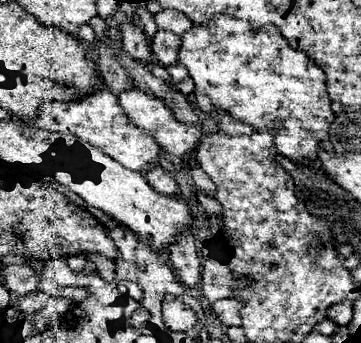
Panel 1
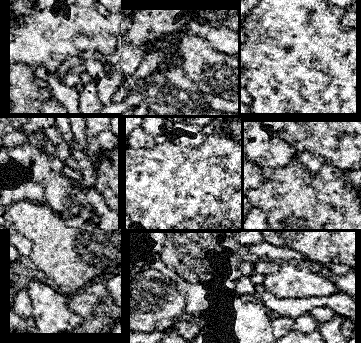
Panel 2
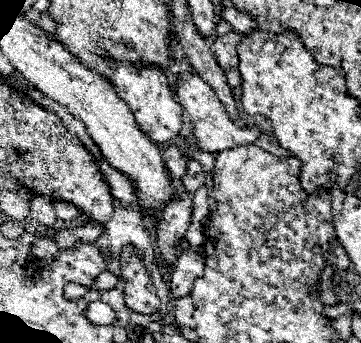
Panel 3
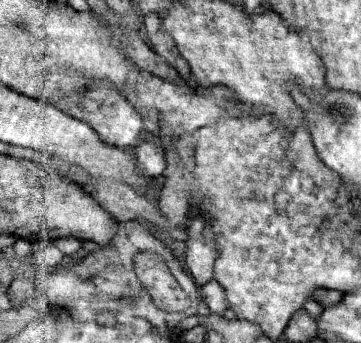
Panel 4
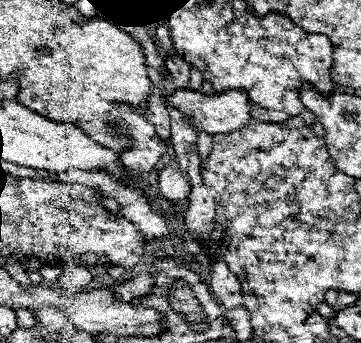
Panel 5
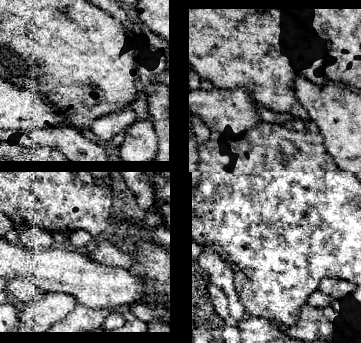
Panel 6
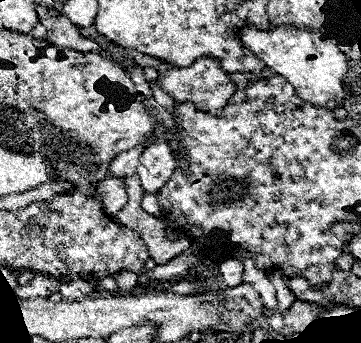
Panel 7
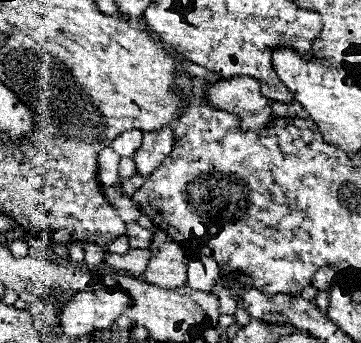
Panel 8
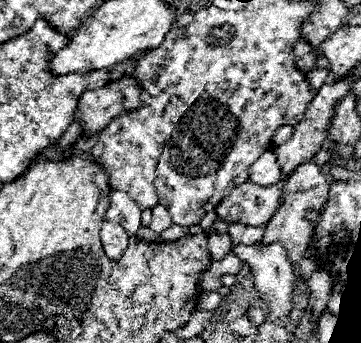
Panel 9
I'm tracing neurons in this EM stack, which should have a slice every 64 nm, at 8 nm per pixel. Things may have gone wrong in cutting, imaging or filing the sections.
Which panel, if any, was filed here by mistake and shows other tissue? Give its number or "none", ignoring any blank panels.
2

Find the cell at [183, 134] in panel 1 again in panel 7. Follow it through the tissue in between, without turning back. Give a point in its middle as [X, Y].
[203, 85]

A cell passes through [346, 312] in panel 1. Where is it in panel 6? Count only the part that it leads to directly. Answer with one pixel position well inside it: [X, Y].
[335, 288]

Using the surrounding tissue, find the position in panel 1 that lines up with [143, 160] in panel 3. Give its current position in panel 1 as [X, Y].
[129, 189]

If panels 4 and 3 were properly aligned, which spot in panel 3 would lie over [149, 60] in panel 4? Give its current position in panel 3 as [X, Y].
[208, 68]

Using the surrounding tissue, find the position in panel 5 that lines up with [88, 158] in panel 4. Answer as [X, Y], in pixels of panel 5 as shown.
[113, 183]

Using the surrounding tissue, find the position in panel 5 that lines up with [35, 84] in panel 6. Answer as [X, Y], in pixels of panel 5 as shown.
[71, 120]

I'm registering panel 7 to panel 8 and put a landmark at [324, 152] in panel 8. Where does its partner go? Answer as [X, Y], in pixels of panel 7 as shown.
[305, 106]

